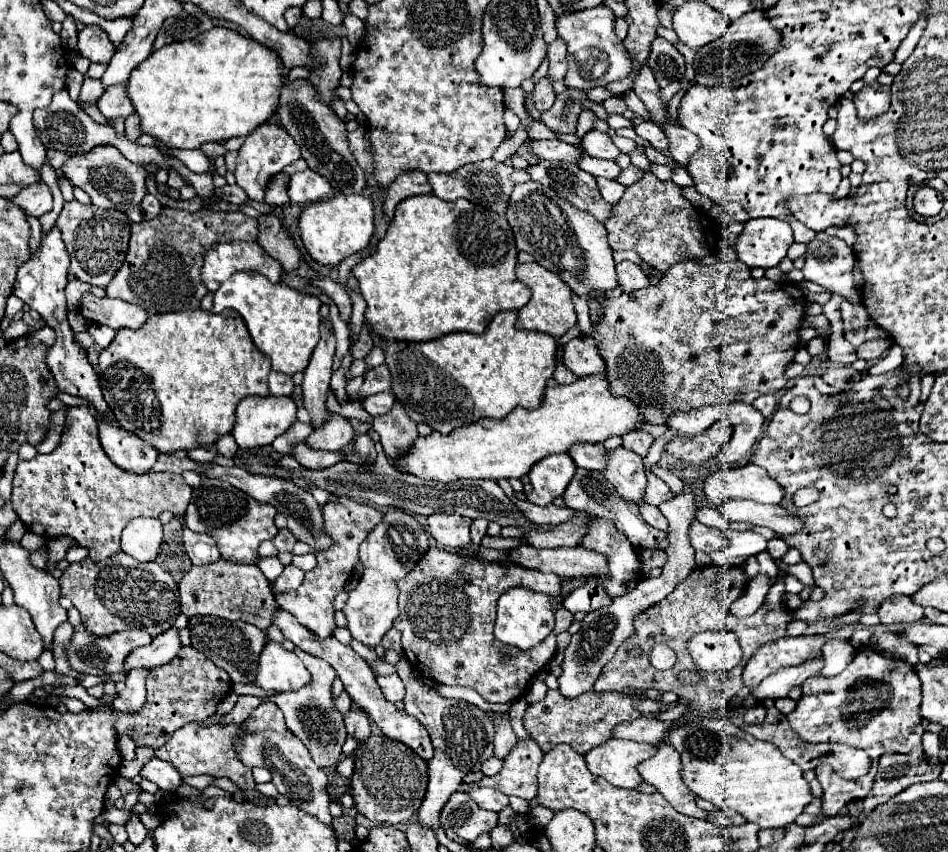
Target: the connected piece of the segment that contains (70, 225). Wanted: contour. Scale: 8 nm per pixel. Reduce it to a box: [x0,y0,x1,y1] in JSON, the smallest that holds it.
[58,200,132,288]

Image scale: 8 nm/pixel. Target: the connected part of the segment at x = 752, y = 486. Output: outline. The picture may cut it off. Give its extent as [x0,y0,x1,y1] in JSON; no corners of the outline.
[704,464,784,506]

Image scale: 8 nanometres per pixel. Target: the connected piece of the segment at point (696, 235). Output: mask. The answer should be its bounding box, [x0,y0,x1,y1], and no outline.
[604,170,710,272]

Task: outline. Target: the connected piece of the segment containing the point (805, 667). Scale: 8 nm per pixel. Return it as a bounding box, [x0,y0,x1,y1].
[752,658,824,700]

